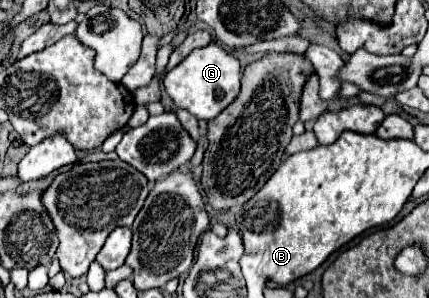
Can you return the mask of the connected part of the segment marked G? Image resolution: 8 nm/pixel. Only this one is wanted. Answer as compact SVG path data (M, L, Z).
M209 43L207 47L193 49L177 67L173 67L163 77L165 93L171 97L175 107L187 109L199 121L215 119L227 105L235 101L239 95L239 81L241 81L241 65L239 61L227 53L217 43Z

